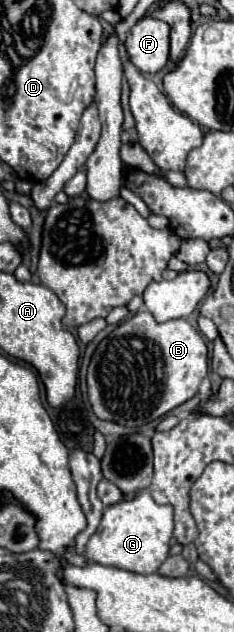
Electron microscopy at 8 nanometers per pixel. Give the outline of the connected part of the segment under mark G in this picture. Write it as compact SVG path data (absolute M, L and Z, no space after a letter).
M147 490L137 492L131 500L107 506L97 532L89 538L85 556L103 566L115 566L137 574L153 574L169 556L169 540L173 536L173 508L157 504Z

